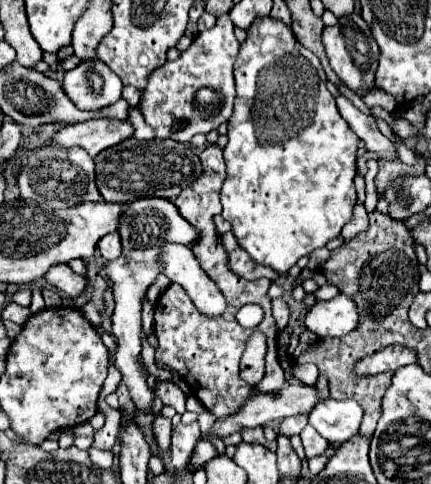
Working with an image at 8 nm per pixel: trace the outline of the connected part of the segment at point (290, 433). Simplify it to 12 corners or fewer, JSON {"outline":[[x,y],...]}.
{"outline":[[294,415],[278,425],[286,437],[298,435],[308,425],[308,415]]}

